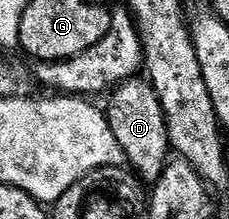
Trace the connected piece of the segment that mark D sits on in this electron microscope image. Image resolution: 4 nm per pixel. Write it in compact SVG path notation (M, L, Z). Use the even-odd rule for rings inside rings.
M132 78L114 89L109 99L111 101L108 102L107 108L105 107L105 115L130 171L143 182L159 180L167 168L173 149L167 133L167 119L154 86L146 79Z

